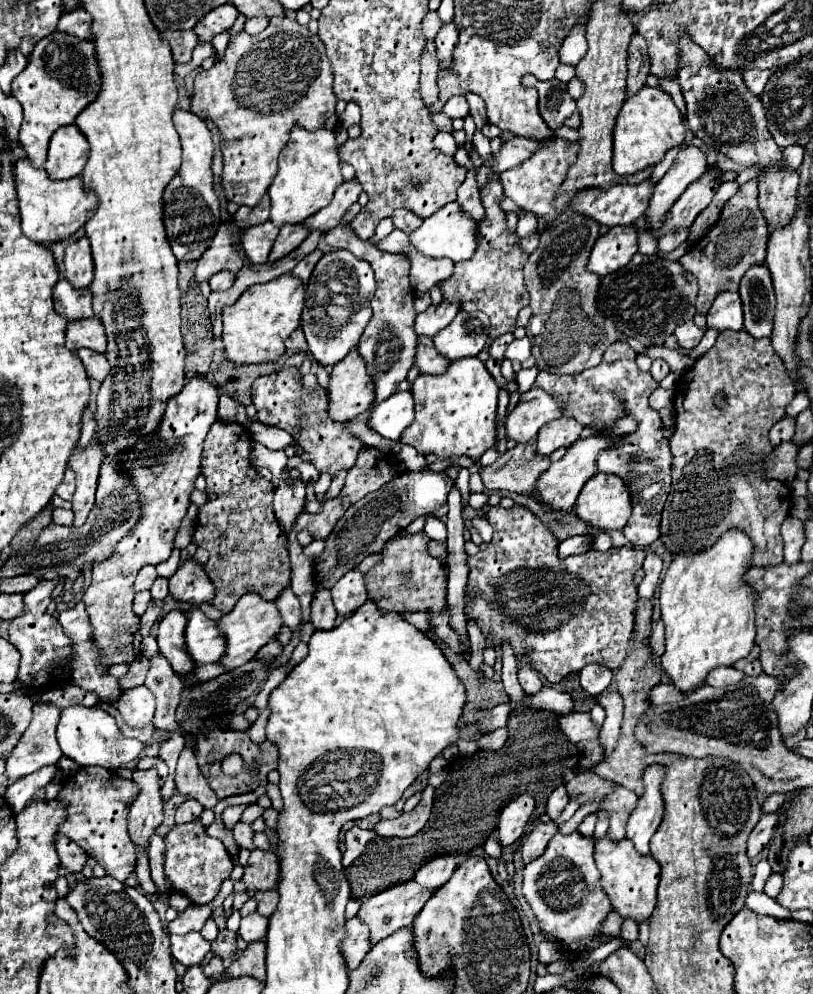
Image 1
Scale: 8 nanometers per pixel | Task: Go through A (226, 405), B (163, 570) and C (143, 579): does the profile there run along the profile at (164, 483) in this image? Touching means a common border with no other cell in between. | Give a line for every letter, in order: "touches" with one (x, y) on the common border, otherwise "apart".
A: touches (216, 405)
B: touches (166, 559)
C: touches (137, 573)

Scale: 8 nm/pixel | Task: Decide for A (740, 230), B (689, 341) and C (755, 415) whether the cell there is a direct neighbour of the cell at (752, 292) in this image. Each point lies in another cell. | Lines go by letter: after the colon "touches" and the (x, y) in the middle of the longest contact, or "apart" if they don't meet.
A: touches (745, 272)
B: apart
C: touches (754, 337)

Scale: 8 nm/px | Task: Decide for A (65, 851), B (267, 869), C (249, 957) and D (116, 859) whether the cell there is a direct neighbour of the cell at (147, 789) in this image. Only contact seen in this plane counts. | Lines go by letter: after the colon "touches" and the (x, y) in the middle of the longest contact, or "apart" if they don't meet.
A: apart
B: apart
C: apart
D: touches (128, 830)

